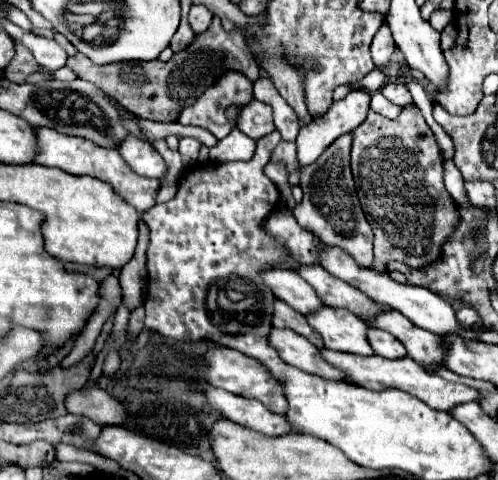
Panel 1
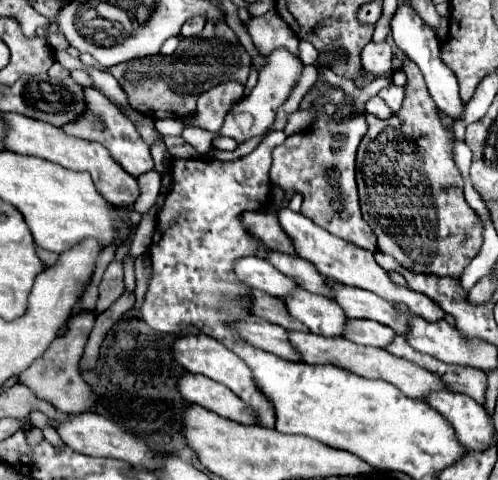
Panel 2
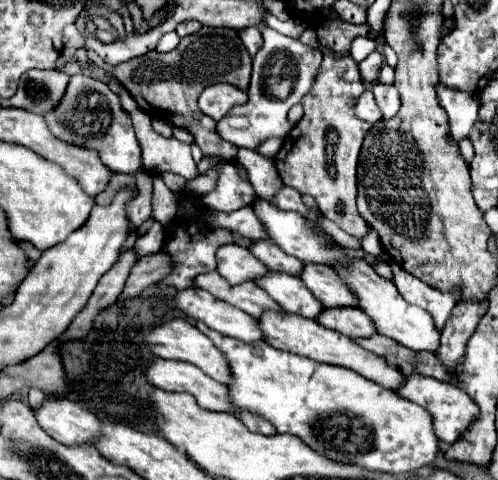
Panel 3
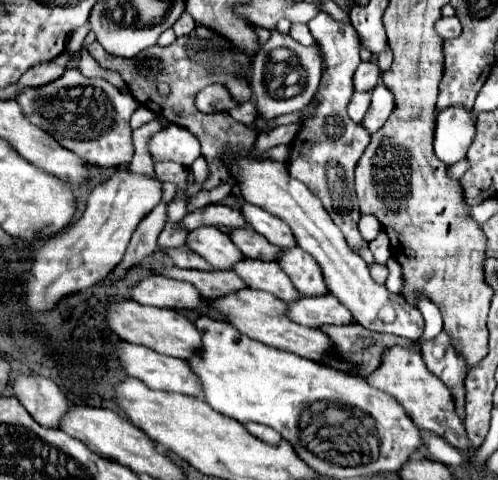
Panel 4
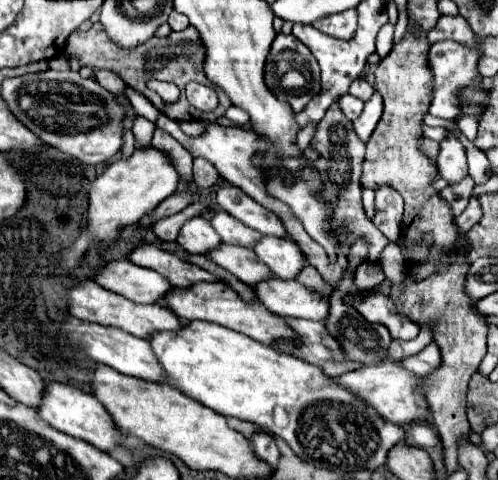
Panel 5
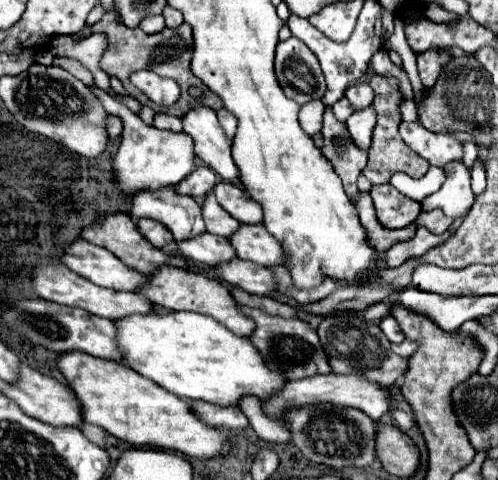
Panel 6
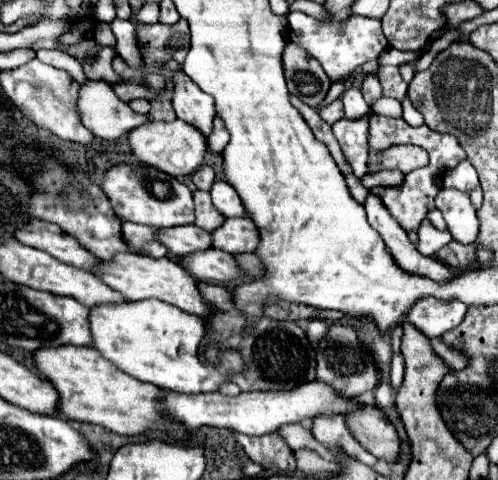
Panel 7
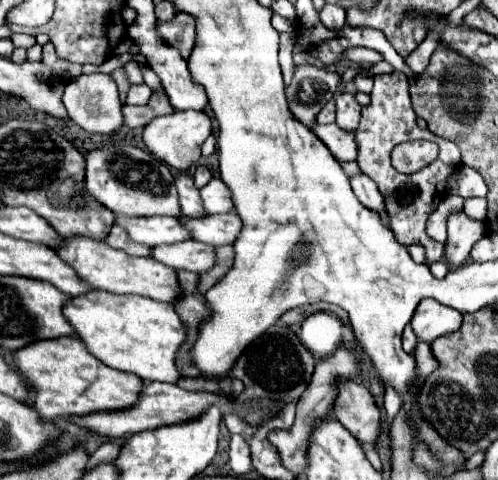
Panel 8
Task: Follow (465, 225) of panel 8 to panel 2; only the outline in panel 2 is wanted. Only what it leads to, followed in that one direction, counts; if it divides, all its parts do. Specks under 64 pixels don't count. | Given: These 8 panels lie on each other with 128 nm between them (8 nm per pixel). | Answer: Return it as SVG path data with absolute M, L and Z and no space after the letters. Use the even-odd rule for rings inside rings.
M404 2L396 8L396 14L392 18L392 38L394 38L394 44L422 70L428 92L434 98L436 106L440 110L444 110L450 118L458 120L464 114L464 104L458 96L458 80L456 80L454 72L440 60L440 42L438 42L434 30L422 22L422 18L416 14L416 10L408 2Z

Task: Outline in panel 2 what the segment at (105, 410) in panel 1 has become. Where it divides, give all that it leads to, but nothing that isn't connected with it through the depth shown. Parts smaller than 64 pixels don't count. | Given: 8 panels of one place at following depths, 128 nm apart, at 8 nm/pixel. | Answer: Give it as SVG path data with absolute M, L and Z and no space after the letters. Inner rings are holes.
M80 312L74 318L70 318L68 332L64 336L58 336L48 350L36 358L22 374L20 374L20 384L26 384L36 396L42 400L48 400L54 404L54 408L62 414L80 414L88 412L94 408L96 394L90 384L86 384L78 372L78 360L82 358L84 344L90 336L90 330L94 326L94 314L92 312Z

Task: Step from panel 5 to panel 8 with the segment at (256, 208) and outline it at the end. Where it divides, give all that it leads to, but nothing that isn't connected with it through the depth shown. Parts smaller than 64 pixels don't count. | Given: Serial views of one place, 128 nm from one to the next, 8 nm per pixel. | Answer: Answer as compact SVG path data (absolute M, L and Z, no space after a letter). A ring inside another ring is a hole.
M212 178L210 184L200 188L200 196L204 200L204 208L210 214L224 214L234 208L228 186L220 178Z

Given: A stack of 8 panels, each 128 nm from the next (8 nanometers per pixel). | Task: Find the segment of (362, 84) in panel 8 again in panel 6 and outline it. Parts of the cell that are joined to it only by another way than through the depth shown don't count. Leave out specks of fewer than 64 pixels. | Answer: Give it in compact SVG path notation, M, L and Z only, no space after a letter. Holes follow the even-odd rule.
M376 74L372 80L370 80L370 86L374 88L376 96L374 96L374 108L376 108L376 114L378 114L378 122L376 122L376 128L374 128L374 134L372 134L372 146L368 150L368 164L364 168L364 176L372 182L372 184L386 184L390 180L392 174L396 172L406 172L410 174L412 178L422 178L430 164L420 158L416 152L412 152L404 140L400 138L398 134L398 126L402 122L402 116L400 116L400 104L404 102L404 94L400 90L400 82L394 78L394 76L380 76Z

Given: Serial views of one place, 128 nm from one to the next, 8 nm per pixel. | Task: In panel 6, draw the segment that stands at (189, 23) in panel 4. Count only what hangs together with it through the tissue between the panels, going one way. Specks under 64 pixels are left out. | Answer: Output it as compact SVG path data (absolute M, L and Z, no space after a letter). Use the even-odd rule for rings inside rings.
M166 6L164 8L164 12L162 12L162 16L166 18L166 26L168 28L178 28L182 22L184 22L184 18L182 18L182 14L178 12L178 10L174 10L174 8L170 8L170 6Z

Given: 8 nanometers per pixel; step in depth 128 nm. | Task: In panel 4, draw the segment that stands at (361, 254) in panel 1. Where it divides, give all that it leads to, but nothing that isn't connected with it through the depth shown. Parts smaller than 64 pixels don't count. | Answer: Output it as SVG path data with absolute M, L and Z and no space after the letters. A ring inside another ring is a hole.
M320 12L314 20L310 20L308 28L322 50L326 70L324 70L320 88L312 100L316 102L316 110L310 118L302 122L300 132L292 140L286 168L290 176L296 176L296 180L304 182L310 188L310 192L314 192L322 200L334 224L342 230L348 246L352 250L360 250L360 248L366 248L368 242L364 242L358 232L360 212L358 212L358 200L354 192L354 168L364 148L368 146L370 132L364 132L364 126L352 122L346 112L346 106L354 94L352 76L360 64L358 34L352 24L336 22L332 16L324 12Z

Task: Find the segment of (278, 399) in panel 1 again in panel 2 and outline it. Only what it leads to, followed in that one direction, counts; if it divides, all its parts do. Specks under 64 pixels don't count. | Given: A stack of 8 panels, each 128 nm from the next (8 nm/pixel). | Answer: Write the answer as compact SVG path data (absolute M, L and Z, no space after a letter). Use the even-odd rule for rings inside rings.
M198 334L198 336L186 336L186 338L178 338L172 346L174 350L174 358L178 360L178 364L182 364L188 372L192 374L202 374L206 378L212 378L214 382L220 382L224 386L228 386L236 396L240 396L246 404L250 404L256 412L258 412L258 424L264 428L274 428L274 418L276 414L272 412L272 404L268 404L266 396L260 392L260 388L256 388L256 382L252 382L252 370L244 364L244 360L240 360L232 350L228 350L224 344L216 342L214 338L206 336L206 334Z

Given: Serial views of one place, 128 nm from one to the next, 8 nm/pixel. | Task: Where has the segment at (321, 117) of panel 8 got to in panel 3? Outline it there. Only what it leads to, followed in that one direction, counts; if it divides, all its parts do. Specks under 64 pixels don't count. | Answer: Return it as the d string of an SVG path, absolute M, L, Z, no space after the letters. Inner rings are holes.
M366 90L366 92L358 98L358 102L356 102L356 116L362 118L362 120L366 120L366 122L370 122L370 124L382 120L380 108L378 108L374 96L372 96L372 90Z

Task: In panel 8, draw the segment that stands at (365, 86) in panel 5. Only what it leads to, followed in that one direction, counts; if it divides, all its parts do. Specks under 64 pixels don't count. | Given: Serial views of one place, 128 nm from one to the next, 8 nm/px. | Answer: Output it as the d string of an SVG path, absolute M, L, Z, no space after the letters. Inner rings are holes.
M344 92L336 98L336 124L340 128L346 128L346 130L356 130L358 128L358 122L360 122L360 112L362 112L362 106L356 102L354 94L350 92Z

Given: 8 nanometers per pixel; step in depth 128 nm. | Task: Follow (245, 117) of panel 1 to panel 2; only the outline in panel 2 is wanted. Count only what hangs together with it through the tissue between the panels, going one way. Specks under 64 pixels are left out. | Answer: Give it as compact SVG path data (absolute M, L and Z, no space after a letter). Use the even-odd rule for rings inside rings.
M284 48L278 52L272 52L268 58L266 58L266 66L260 70L260 74L258 74L258 84L256 84L256 88L250 92L250 96L248 98L244 98L242 102L238 102L234 108L232 108L232 112L230 114L240 114L240 112L248 112L250 116L252 116L252 124L250 124L250 128L248 130L220 130L220 132L216 132L216 134L212 134L212 136L230 136L230 138L234 138L238 144L240 142L244 142L244 140L248 140L248 138L254 138L254 136L264 136L266 134L266 130L272 126L272 122L274 122L274 116L276 116L276 110L278 110L278 106L290 96L290 92L292 92L292 88L296 86L296 82L300 80L300 74L302 74L302 62L300 62L300 58L296 58L296 56L292 56L288 50L284 52Z

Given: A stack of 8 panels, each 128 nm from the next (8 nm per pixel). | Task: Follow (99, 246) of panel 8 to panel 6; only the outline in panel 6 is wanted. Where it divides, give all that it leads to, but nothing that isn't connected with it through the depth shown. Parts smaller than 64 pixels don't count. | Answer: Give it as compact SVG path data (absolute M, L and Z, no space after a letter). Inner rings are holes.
M164 264L150 276L150 282L142 288L140 294L146 296L152 304L162 306L166 310L188 310L188 312L208 314L238 336L252 336L252 332L256 328L254 320L240 312L240 308L238 308L236 300L232 298L228 286L222 280L216 280L214 276L194 274L194 272L180 270L180 268L174 268L170 264Z

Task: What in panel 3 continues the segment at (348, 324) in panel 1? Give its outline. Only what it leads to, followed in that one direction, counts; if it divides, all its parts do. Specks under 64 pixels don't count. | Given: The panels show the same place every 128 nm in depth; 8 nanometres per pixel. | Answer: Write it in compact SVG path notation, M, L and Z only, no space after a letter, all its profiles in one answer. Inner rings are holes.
M270 272L268 276L260 278L256 284L264 288L286 312L294 312L298 316L316 320L316 316L324 310L320 300L316 300L312 292L304 288L304 282L290 274Z

